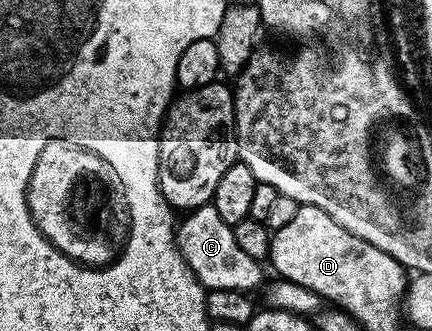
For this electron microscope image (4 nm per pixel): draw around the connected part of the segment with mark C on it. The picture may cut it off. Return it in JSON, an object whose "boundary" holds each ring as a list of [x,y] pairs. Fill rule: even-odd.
{"boundary":[[[210,204],[199,206],[197,210],[187,211],[181,218],[184,219],[181,222],[179,219],[176,226],[176,247],[182,260],[186,260],[190,272],[194,272],[194,276],[202,283],[205,291],[230,288],[253,292],[252,290],[261,289],[265,281],[265,267],[261,263],[250,260],[250,256],[246,256],[246,252],[238,248],[234,240],[233,226],[226,224],[226,220],[218,216],[218,208]]]}

